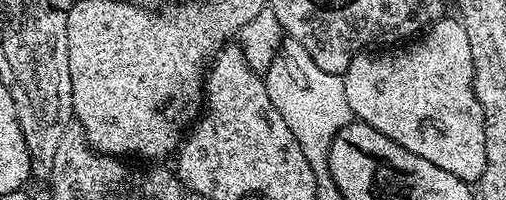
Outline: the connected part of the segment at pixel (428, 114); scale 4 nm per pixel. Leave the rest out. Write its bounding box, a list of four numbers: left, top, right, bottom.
[342,16,486,183]

